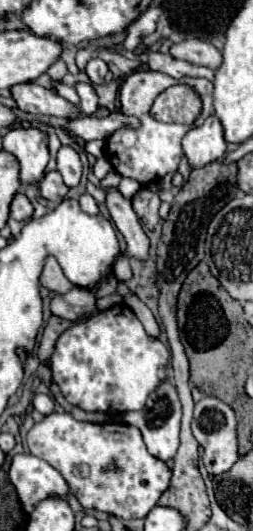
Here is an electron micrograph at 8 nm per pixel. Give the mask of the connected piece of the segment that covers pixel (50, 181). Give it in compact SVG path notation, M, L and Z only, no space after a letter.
M47 171L41 181L41 197L45 199L65 199L69 187L63 183L59 171Z

